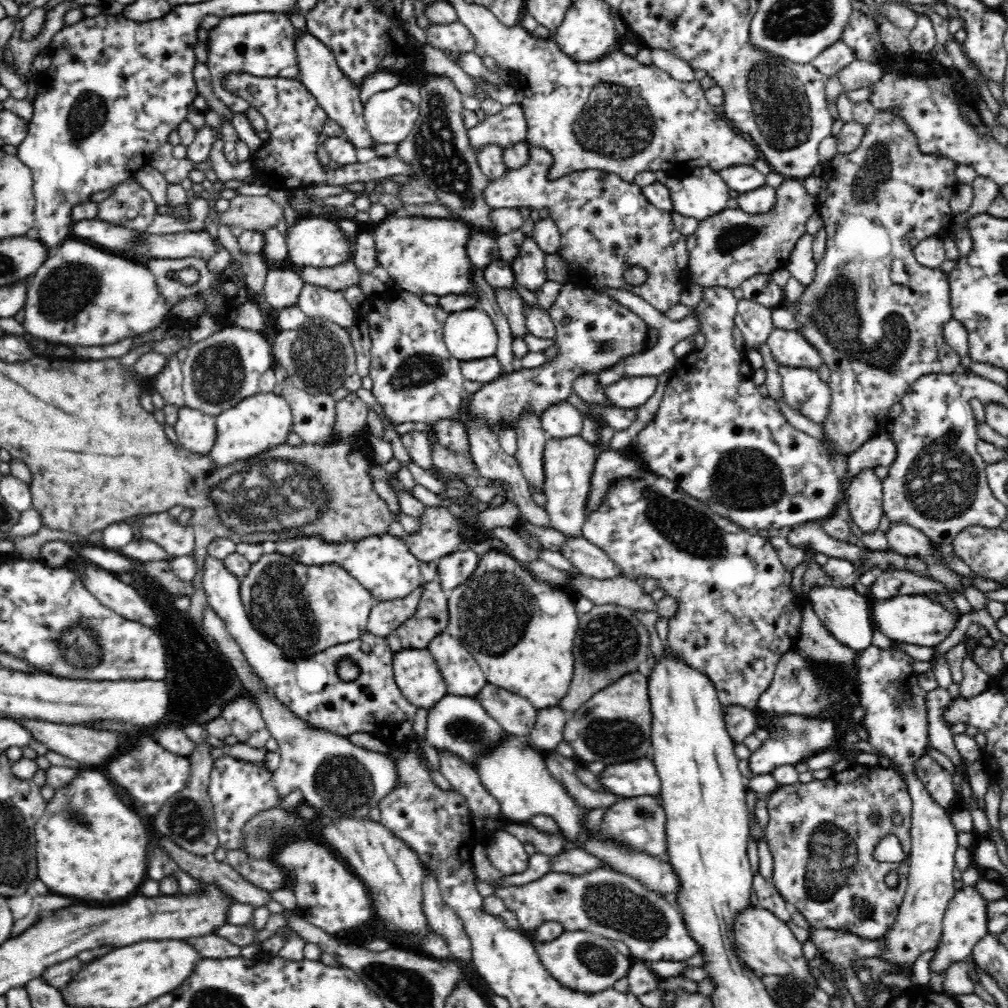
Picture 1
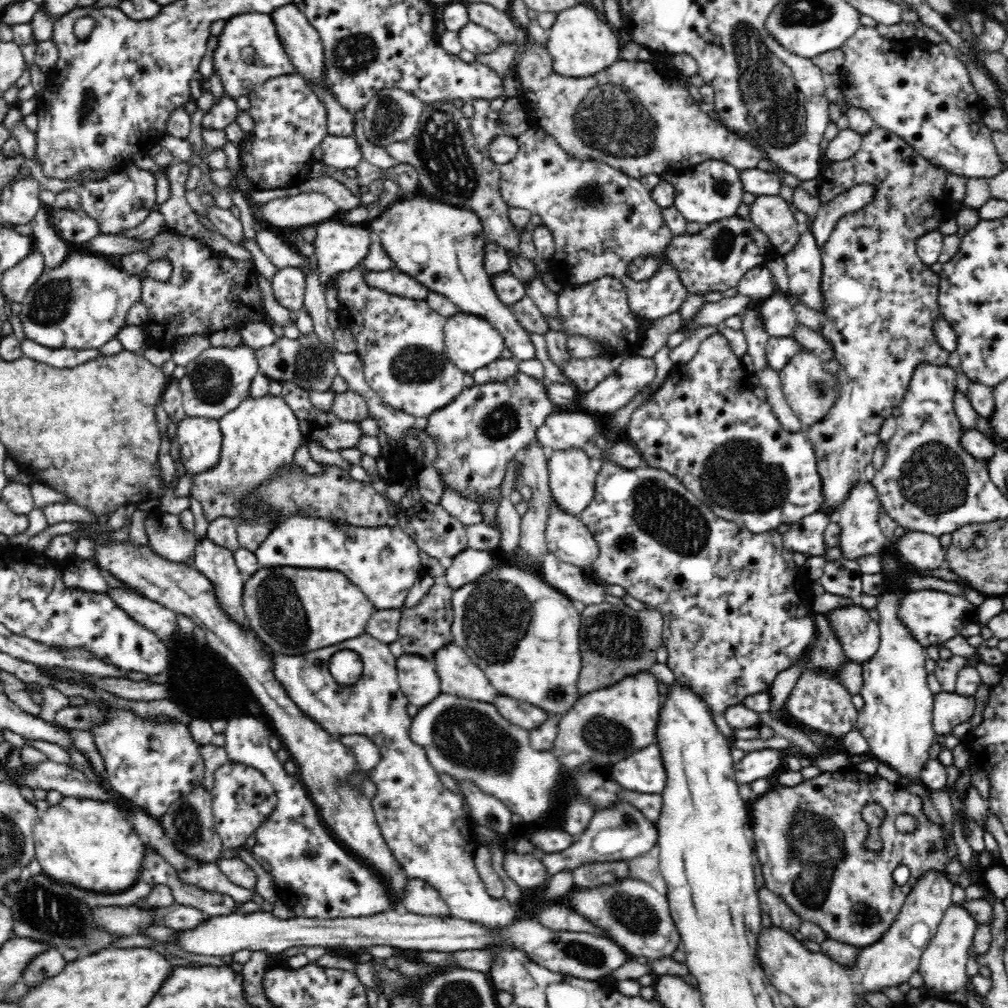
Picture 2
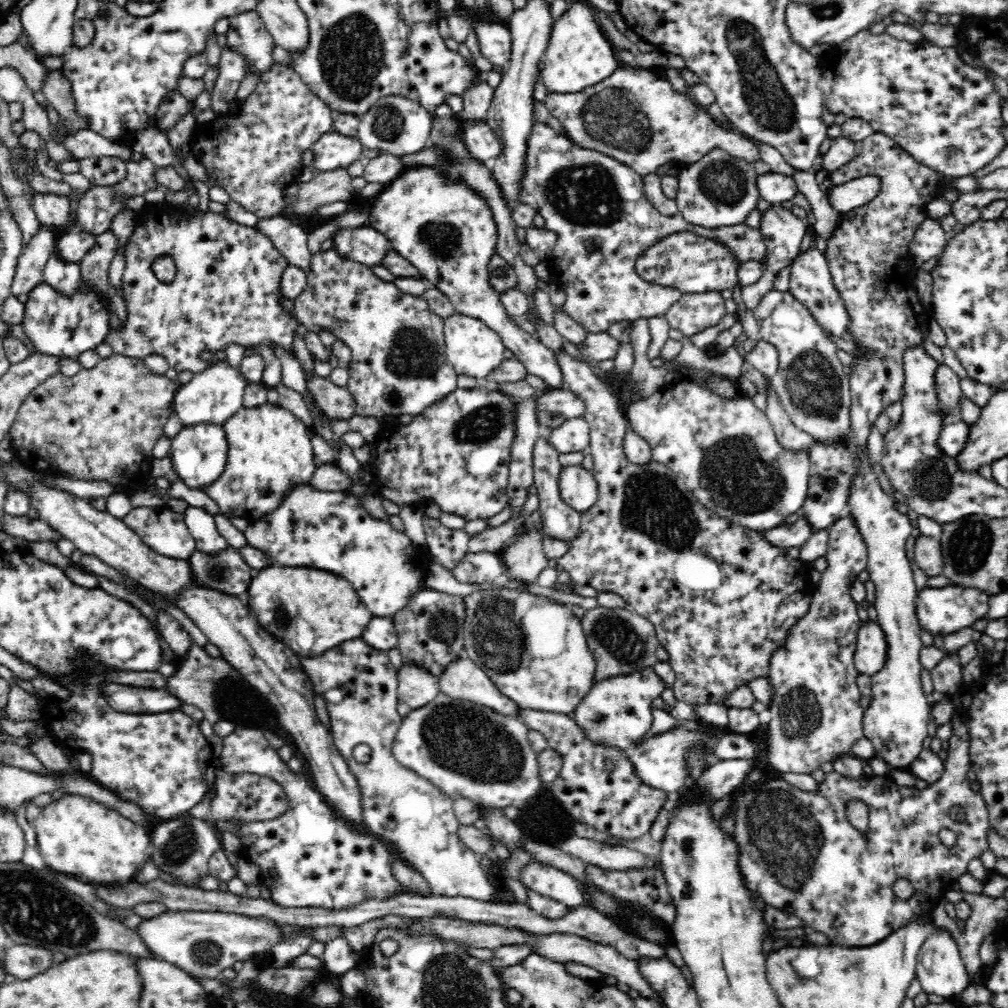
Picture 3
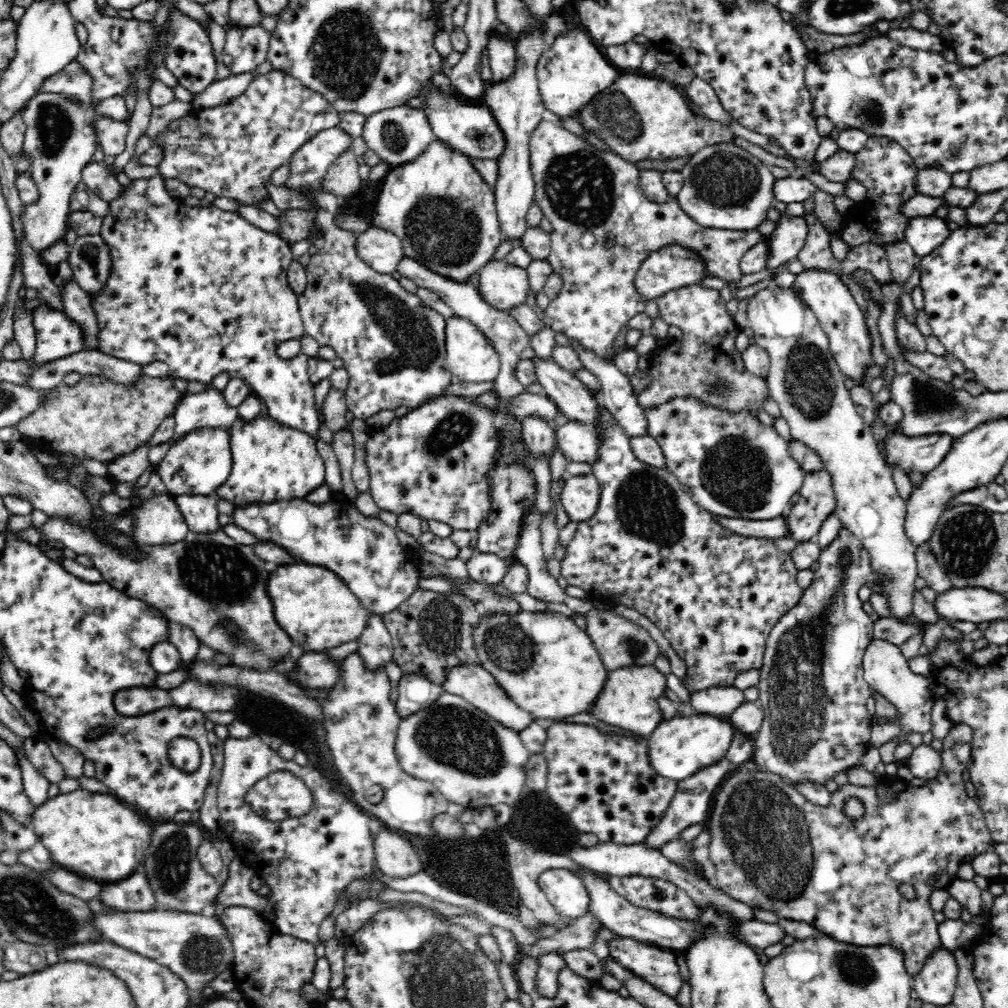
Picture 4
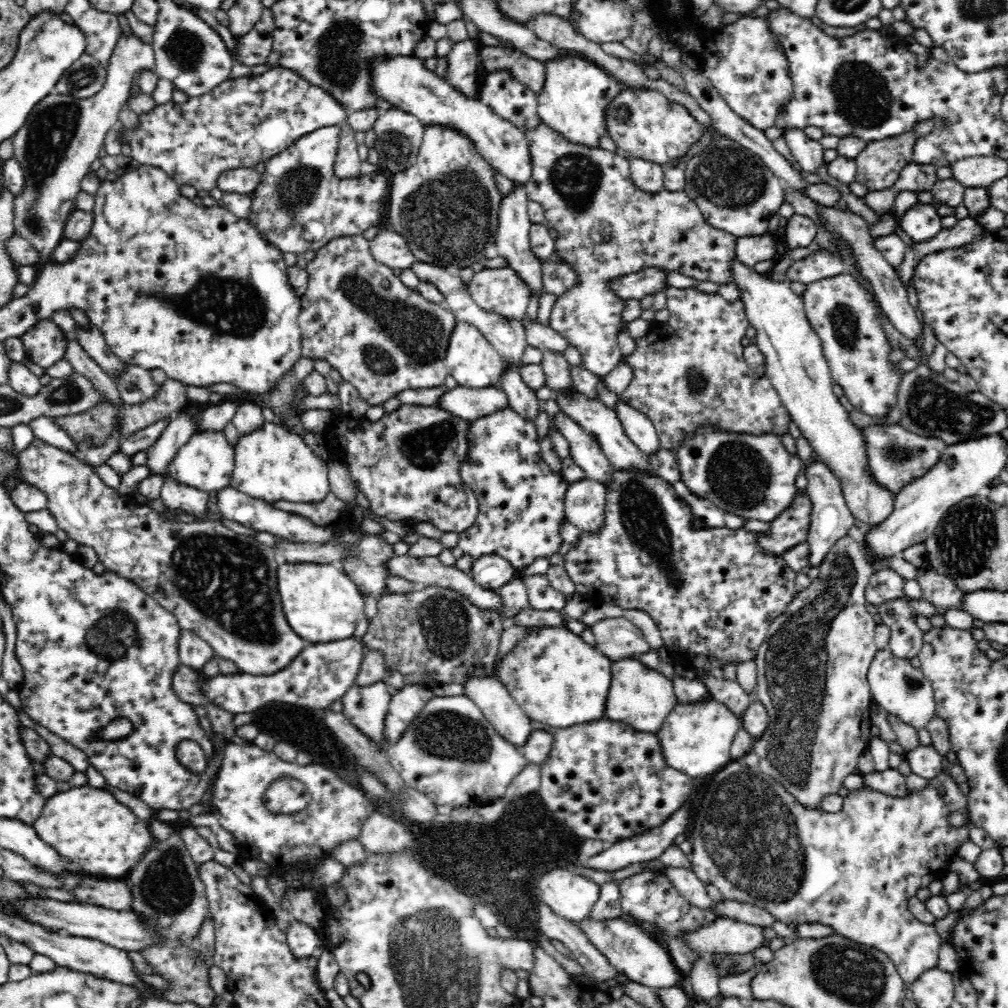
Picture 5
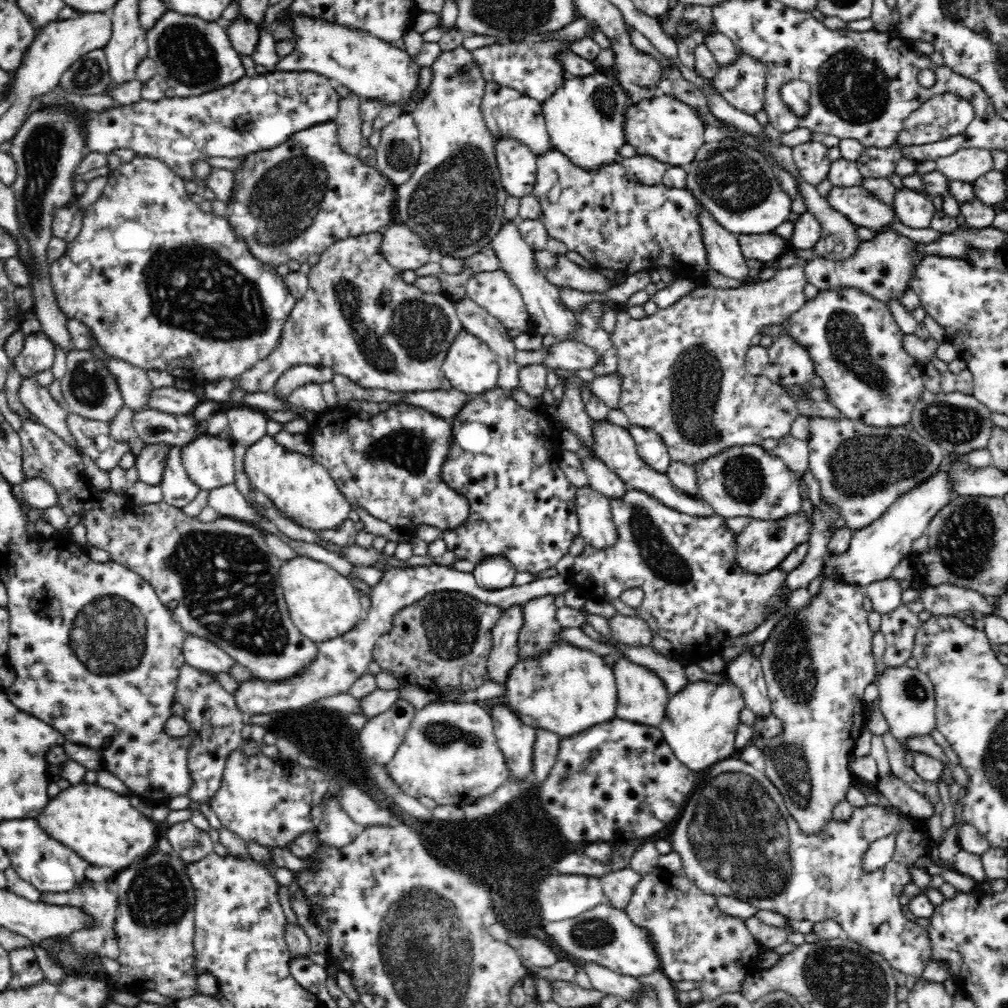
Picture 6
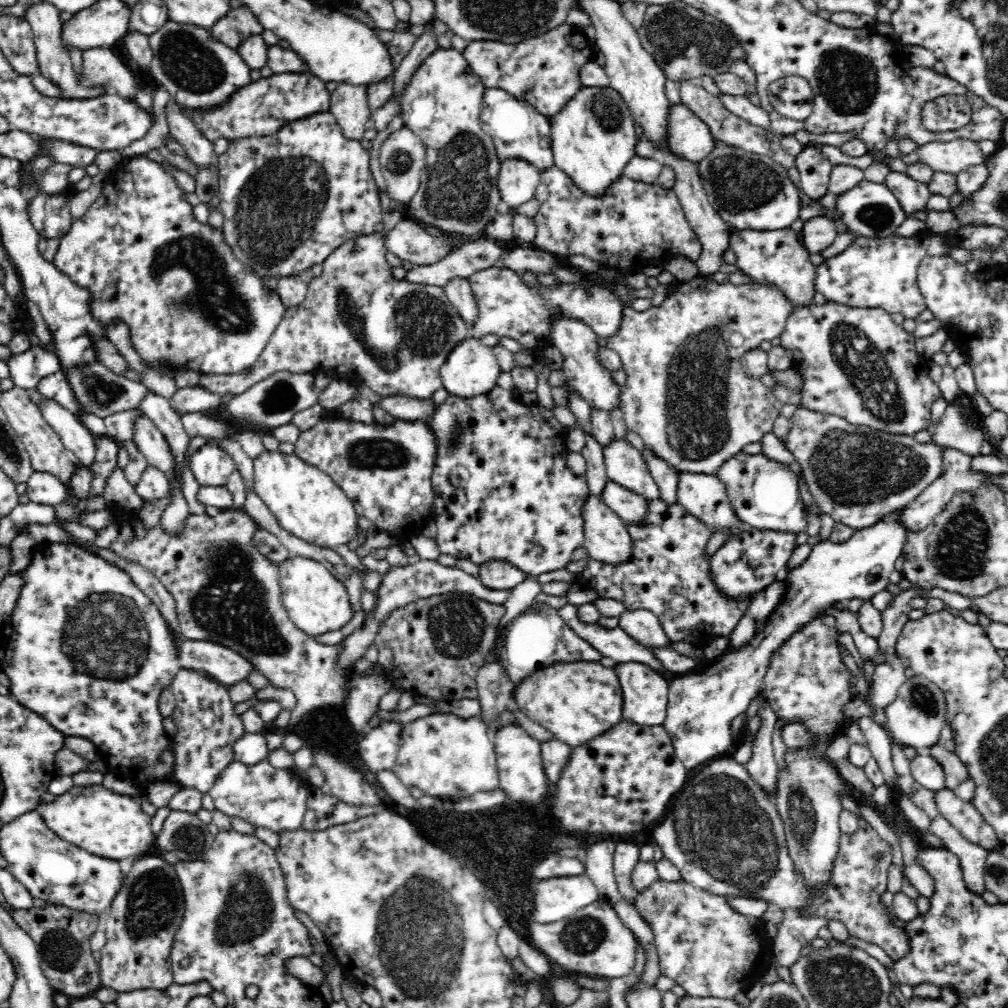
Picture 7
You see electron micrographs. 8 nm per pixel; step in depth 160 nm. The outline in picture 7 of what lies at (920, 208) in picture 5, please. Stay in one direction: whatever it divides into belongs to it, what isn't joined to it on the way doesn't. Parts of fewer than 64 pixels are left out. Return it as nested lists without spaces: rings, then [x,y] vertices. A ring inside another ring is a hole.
[[[890,170],[885,185],[894,193],[908,218],[915,217],[917,212],[926,211],[931,192],[925,184],[910,178],[910,175]]]

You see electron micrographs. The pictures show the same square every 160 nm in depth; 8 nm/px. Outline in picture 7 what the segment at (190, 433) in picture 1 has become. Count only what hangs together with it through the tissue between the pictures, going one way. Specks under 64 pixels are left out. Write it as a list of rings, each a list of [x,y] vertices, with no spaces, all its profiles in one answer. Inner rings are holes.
[[[216,442],[204,444],[190,457],[190,469],[200,487],[225,487],[236,468],[231,455]]]

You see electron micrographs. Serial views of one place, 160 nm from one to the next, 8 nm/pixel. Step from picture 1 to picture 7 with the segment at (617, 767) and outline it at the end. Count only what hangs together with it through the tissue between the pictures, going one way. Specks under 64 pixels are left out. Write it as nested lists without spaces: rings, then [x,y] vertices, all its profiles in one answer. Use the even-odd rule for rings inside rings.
[[[904,505],[904,508],[894,510],[872,526],[855,530],[854,535],[844,544],[820,541],[814,545],[810,556],[801,565],[783,574],[787,577],[785,581],[789,584],[789,589],[783,596],[783,601],[778,603],[778,606],[765,620],[763,632],[757,632],[744,648],[737,651],[728,650],[710,662],[704,670],[675,675],[674,679],[669,682],[667,715],[662,725],[672,739],[675,753],[688,770],[694,772],[713,759],[721,758],[730,746],[738,745],[733,737],[733,720],[745,712],[758,691],[763,689],[764,674],[766,674],[766,668],[770,666],[772,652],[778,650],[802,624],[819,617],[824,612],[824,608],[833,606],[836,602],[845,603],[852,598],[868,600],[876,592],[880,592],[888,586],[888,577],[894,570],[896,560],[903,556],[906,540],[911,533],[900,520],[900,515],[906,507],[907,505]]]

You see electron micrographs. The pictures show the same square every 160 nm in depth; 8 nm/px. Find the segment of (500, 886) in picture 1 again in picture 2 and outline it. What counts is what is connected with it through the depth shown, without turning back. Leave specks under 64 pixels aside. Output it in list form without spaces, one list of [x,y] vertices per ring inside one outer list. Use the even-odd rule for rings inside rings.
[[[628,801],[614,802],[612,806],[596,810],[588,828],[583,830],[566,850],[557,853],[542,853],[539,856],[548,876],[562,870],[574,870],[584,862],[624,861],[646,854],[657,847],[657,826]]]

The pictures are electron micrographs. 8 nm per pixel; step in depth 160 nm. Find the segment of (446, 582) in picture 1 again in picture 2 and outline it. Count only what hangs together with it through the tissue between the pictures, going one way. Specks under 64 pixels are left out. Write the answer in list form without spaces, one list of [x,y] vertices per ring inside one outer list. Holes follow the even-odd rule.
[[[466,548],[452,558],[451,566],[445,570],[447,585],[453,589],[478,580],[490,572],[497,560],[497,553]]]

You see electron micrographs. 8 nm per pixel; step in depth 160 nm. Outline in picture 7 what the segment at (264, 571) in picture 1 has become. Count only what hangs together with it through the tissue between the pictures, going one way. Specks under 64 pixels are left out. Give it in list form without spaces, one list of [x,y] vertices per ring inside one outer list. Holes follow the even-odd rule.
[[[290,556],[279,564],[282,602],[290,620],[308,636],[334,632],[346,626],[355,611],[346,585],[321,562],[306,557]]]

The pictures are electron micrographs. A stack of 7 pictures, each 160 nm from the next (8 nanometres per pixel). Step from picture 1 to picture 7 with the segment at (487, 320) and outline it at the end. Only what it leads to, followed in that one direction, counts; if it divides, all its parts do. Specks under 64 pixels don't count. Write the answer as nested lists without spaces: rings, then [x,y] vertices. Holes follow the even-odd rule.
[[[468,336],[460,344],[454,346],[441,368],[441,381],[449,394],[456,396],[476,396],[490,392],[497,384],[498,376],[502,370],[496,356],[492,352],[492,346],[484,345],[480,338]]]

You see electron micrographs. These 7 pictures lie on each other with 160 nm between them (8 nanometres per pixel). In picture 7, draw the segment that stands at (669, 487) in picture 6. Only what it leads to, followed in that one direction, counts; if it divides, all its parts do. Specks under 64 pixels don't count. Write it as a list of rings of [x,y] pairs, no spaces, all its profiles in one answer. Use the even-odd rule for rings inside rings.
[[[614,438],[612,443],[609,443],[603,448],[603,457],[605,468],[607,471],[607,478],[614,483],[626,487],[628,490],[642,495],[646,500],[654,500],[661,498],[661,492],[656,485],[656,481],[647,468],[647,463],[644,456],[634,446],[628,443],[625,439]]]

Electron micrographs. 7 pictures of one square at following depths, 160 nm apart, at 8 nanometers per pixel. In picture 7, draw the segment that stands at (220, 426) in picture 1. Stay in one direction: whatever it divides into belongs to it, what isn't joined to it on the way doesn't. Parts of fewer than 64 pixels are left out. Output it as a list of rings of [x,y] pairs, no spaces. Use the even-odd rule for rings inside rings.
[[[262,450],[262,453],[253,458],[254,488],[256,494],[263,500],[264,504],[274,514],[278,524],[290,531],[294,537],[302,539],[306,543],[333,549],[337,545],[346,545],[357,539],[356,518],[357,512],[346,493],[334,483],[334,480],[322,470],[312,467],[293,454],[282,454],[282,452],[271,452]]]

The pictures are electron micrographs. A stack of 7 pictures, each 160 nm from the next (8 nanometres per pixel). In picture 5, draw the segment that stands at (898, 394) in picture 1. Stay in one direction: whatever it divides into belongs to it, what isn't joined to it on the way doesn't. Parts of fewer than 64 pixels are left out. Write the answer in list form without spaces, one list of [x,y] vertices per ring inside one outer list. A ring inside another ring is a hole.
[[[923,131],[918,133],[908,133],[905,135],[900,135],[897,137],[890,137],[882,140],[868,141],[867,145],[864,147],[864,150],[856,156],[855,161],[857,164],[857,173],[855,176],[855,181],[863,184],[870,191],[881,191],[884,189],[891,189],[898,180],[900,172],[902,169],[913,160],[913,146],[916,136],[919,136]],[[806,492],[798,494],[793,504],[770,523],[770,534],[760,535],[760,547],[770,555],[782,555],[790,548],[807,542],[812,505]]]

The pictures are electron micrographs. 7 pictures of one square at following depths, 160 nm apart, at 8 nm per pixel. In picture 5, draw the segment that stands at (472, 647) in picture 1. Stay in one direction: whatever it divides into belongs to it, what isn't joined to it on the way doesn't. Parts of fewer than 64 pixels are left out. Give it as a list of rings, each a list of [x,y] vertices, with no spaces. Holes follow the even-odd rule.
[[[566,625],[530,626],[525,630],[525,636],[499,659],[496,672],[510,696],[531,720],[538,720],[538,722],[544,722],[559,729],[592,722],[598,716],[605,716],[606,694],[610,689],[613,662],[596,646],[586,643],[580,635],[570,631]]]

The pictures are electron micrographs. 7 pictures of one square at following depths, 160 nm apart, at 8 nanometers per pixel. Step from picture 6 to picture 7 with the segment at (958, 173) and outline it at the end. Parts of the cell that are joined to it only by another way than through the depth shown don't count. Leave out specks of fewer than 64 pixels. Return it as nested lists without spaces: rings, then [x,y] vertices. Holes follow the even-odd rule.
[[[968,139],[929,142],[923,147],[917,147],[917,150],[920,162],[932,170],[956,175],[969,166],[986,164],[988,160],[978,143]]]

